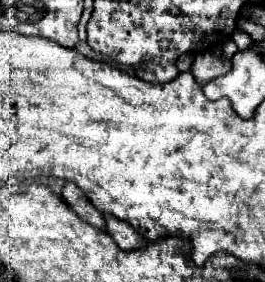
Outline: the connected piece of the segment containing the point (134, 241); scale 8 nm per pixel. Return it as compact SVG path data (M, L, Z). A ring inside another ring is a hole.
M104 214L104 218L106 218L108 232L112 234L114 242L122 250L136 250L136 248L142 246L140 236L134 232L134 228L130 228L130 224L126 224L124 220L118 220L116 216L110 216L110 214Z

